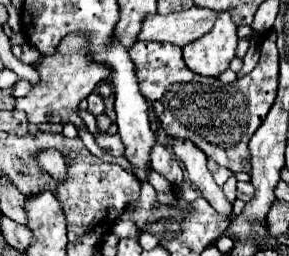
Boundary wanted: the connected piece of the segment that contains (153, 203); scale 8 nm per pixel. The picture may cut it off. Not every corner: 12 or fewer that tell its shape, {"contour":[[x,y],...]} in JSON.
{"contour":[[142,182],[131,218],[139,232],[145,224],[179,212],[160,205],[155,189]]}

